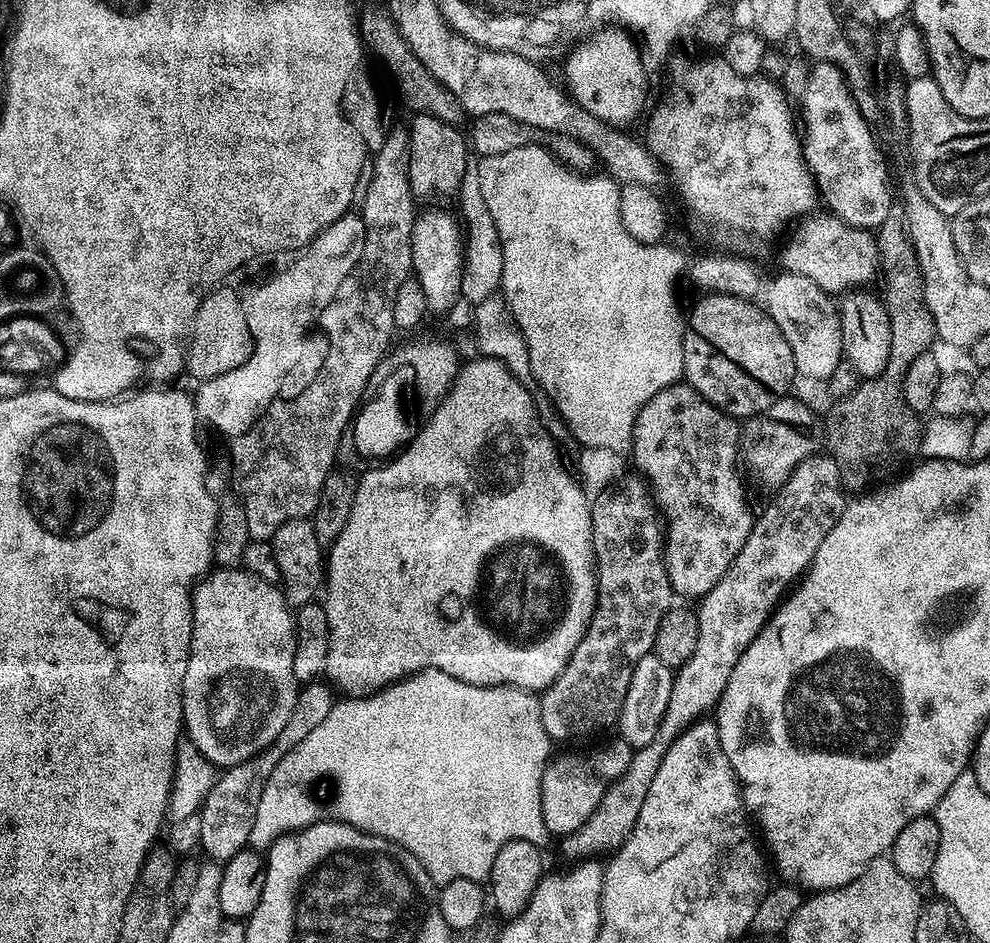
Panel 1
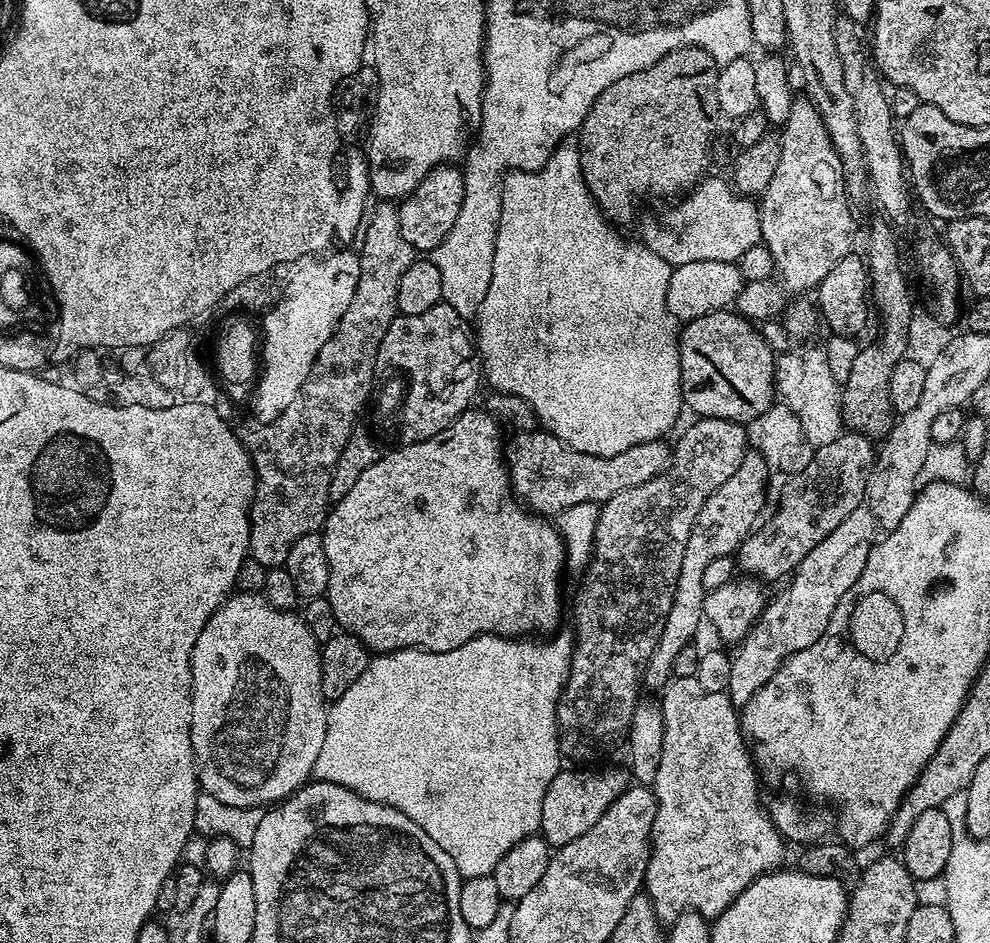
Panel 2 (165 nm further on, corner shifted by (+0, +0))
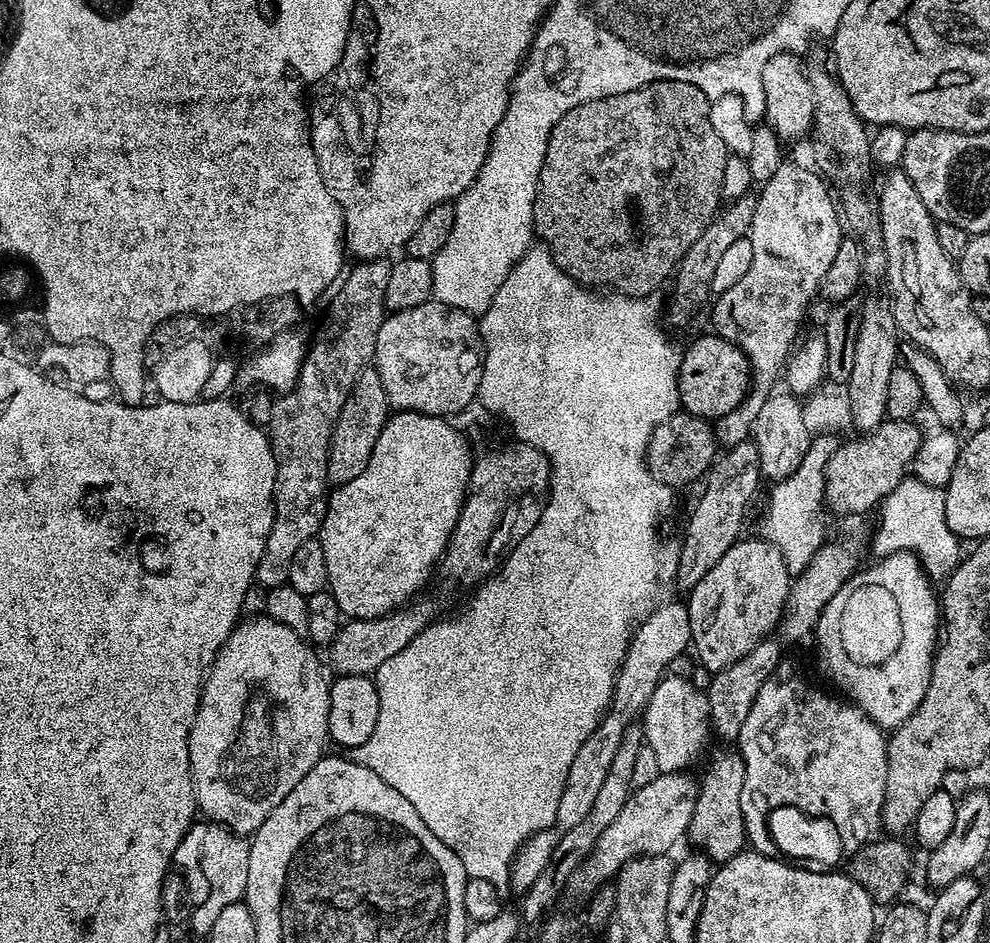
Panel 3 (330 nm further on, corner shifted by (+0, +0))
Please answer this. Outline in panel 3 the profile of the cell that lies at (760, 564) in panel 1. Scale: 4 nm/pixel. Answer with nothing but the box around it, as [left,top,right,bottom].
[824,419,922,516]

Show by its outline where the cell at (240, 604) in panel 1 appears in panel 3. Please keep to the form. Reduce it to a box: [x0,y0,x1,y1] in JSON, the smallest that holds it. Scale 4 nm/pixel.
[188,614,330,834]

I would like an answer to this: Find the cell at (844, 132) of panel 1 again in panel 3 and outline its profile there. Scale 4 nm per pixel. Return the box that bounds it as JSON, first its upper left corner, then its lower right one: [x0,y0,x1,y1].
[711,162,842,449]

